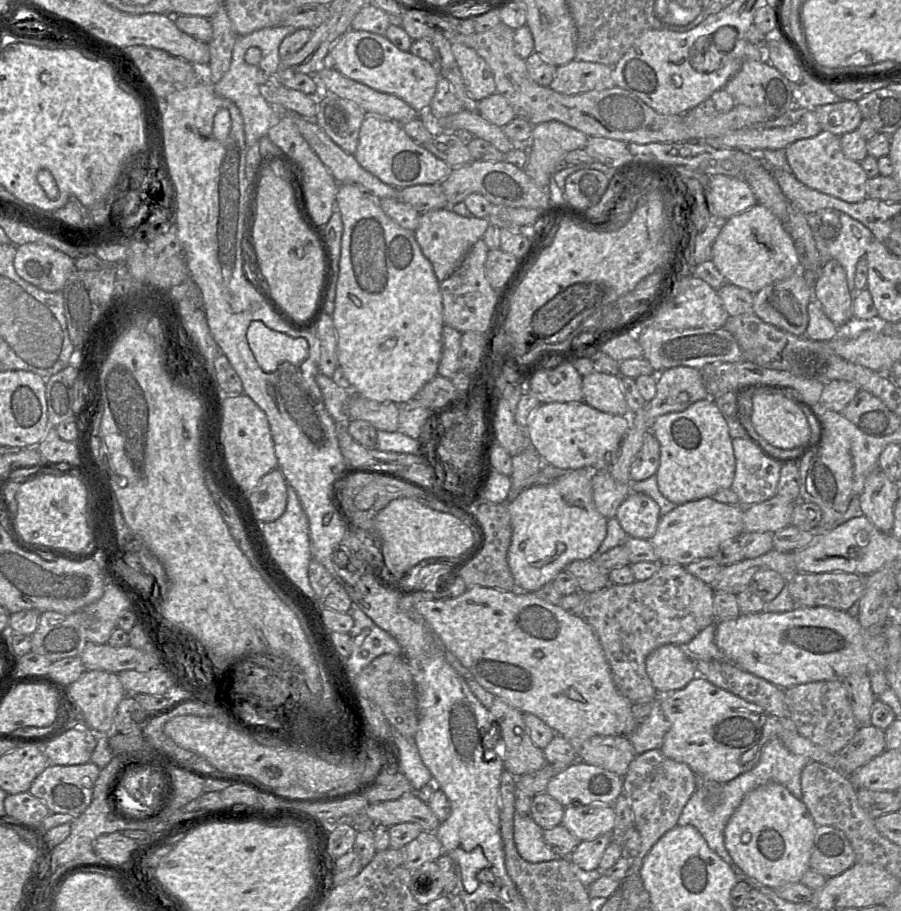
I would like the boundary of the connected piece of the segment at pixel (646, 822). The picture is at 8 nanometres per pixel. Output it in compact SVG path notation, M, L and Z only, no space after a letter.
M651 749L639 754L629 764L623 777L623 793L631 802L640 847L637 853L628 855L631 857L631 866L627 874L640 874L644 857L653 845L678 825L683 808L697 789L697 781L697 775L686 763L666 757L661 749Z

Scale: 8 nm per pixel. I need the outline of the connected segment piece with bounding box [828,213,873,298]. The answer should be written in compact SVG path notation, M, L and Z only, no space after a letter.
M845 213L839 214L841 229L838 237L828 247L828 257L837 260L845 269L846 280L852 298L855 297L854 277L859 258L865 255L873 240L871 231L861 222Z

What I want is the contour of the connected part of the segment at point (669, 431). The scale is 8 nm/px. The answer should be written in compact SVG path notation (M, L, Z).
M711 398L699 400L681 412L668 413L655 419L651 432L660 444L660 463L655 473L660 493L677 506L711 497L718 491L731 488L735 473L732 438L722 413Z

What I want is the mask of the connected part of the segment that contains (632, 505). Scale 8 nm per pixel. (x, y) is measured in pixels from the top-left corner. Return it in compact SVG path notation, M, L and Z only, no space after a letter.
M630 492L618 507L615 519L628 537L649 540L657 530L660 508L649 496Z

